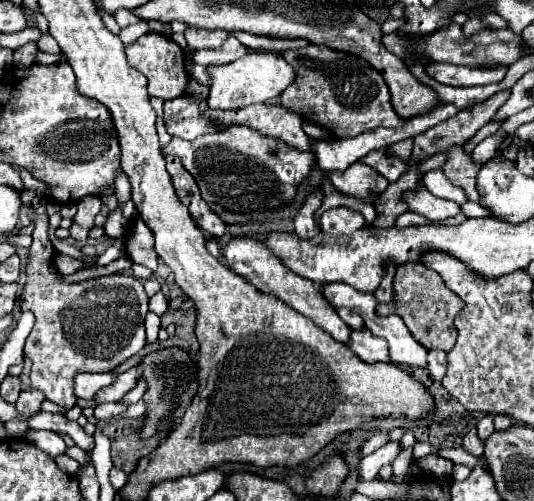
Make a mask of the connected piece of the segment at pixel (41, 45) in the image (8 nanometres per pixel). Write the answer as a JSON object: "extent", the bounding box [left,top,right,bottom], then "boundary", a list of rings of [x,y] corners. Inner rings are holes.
{"extent":[37,34,61,54],"boundary":[[[44,34],[37,42],[38,48],[46,53],[58,54],[61,52],[59,45],[50,34]]]}

